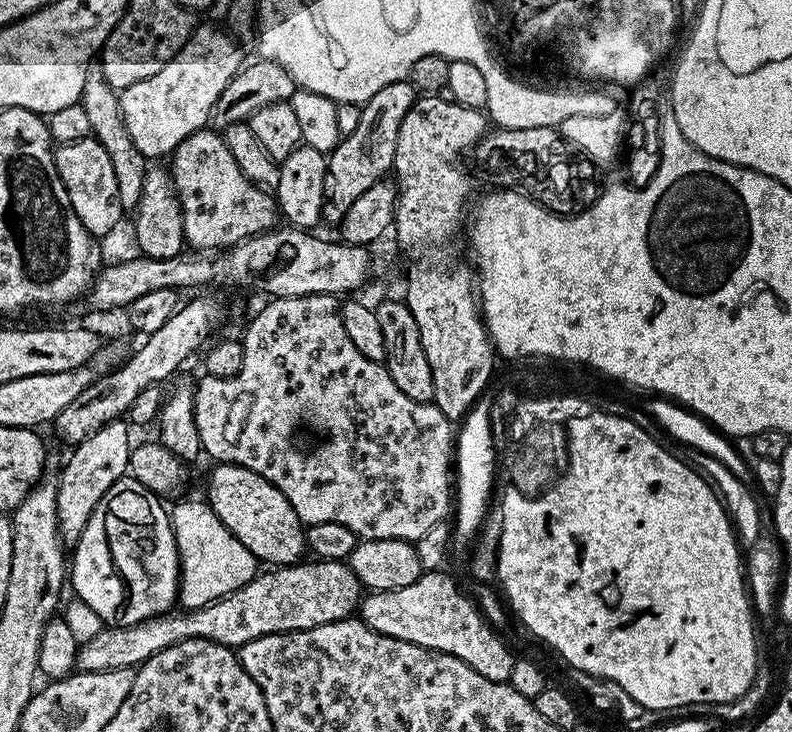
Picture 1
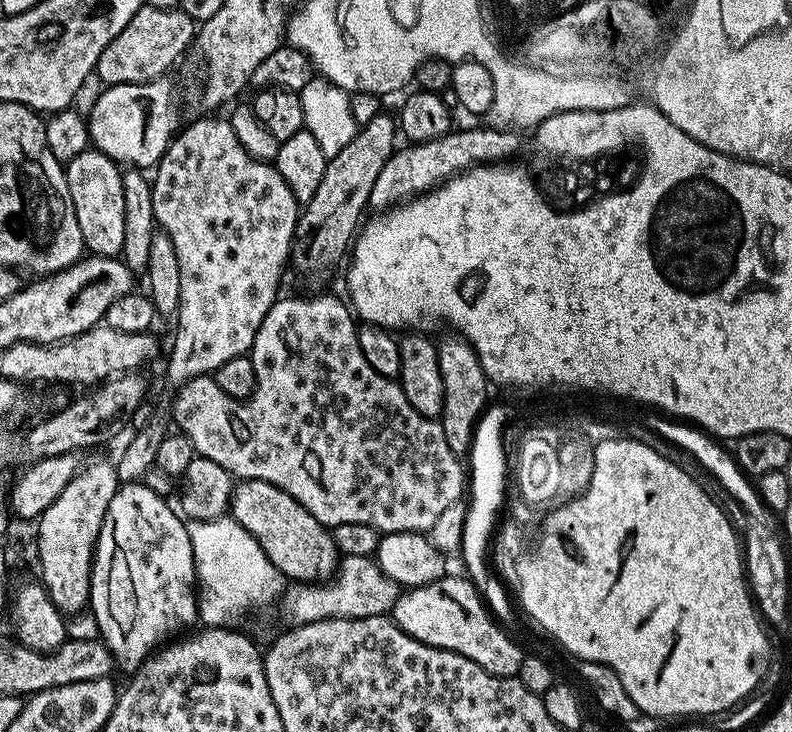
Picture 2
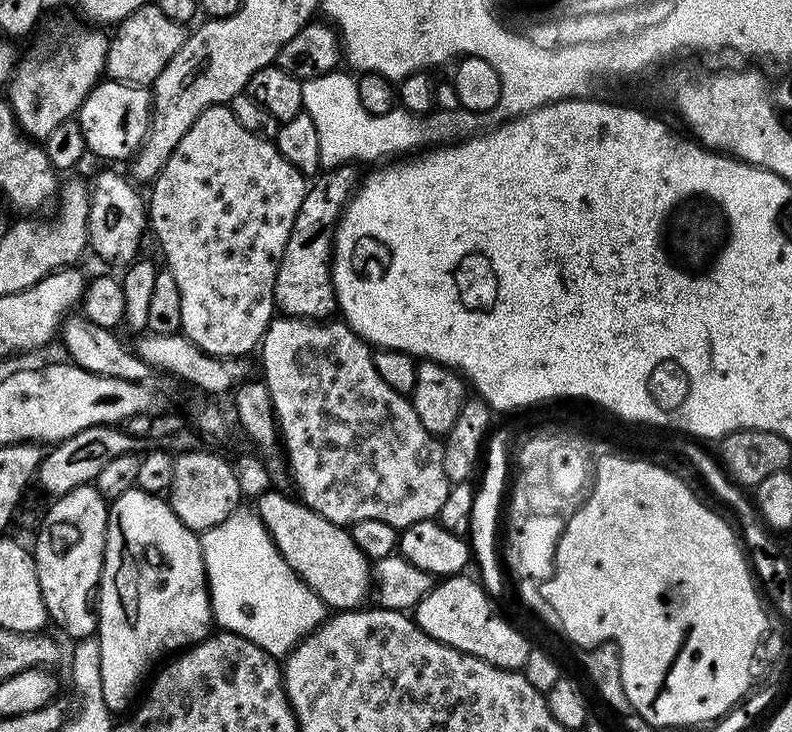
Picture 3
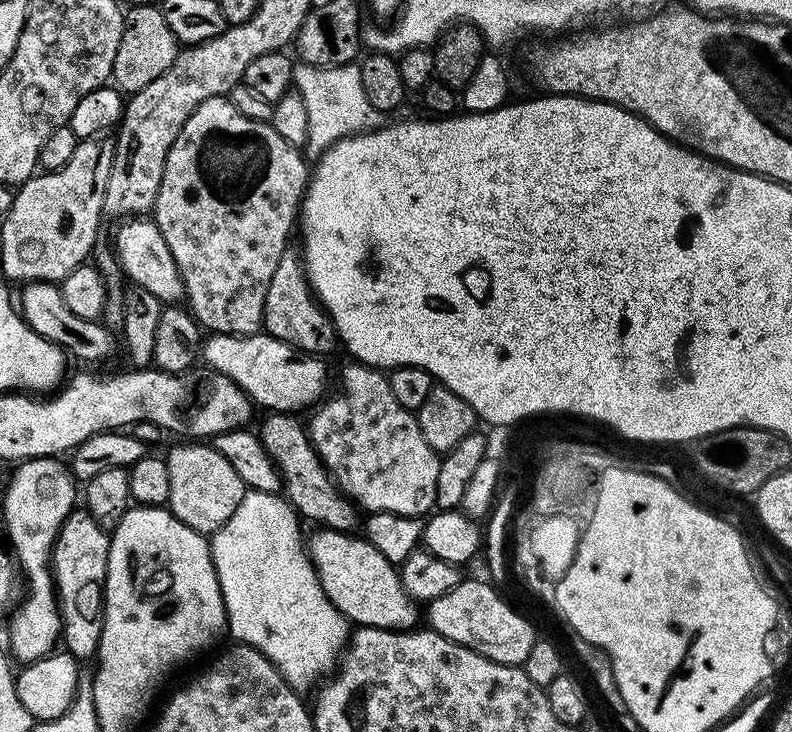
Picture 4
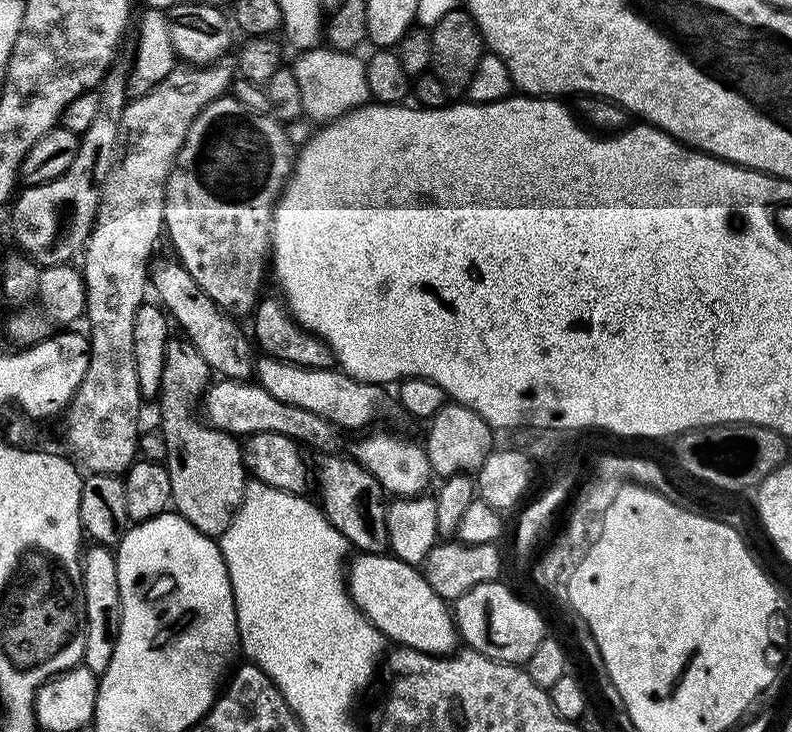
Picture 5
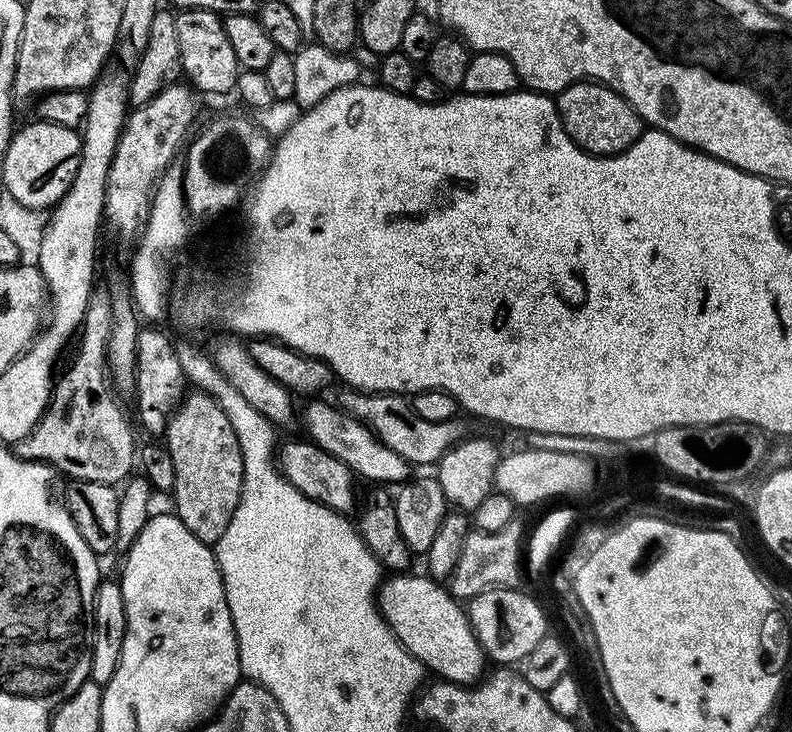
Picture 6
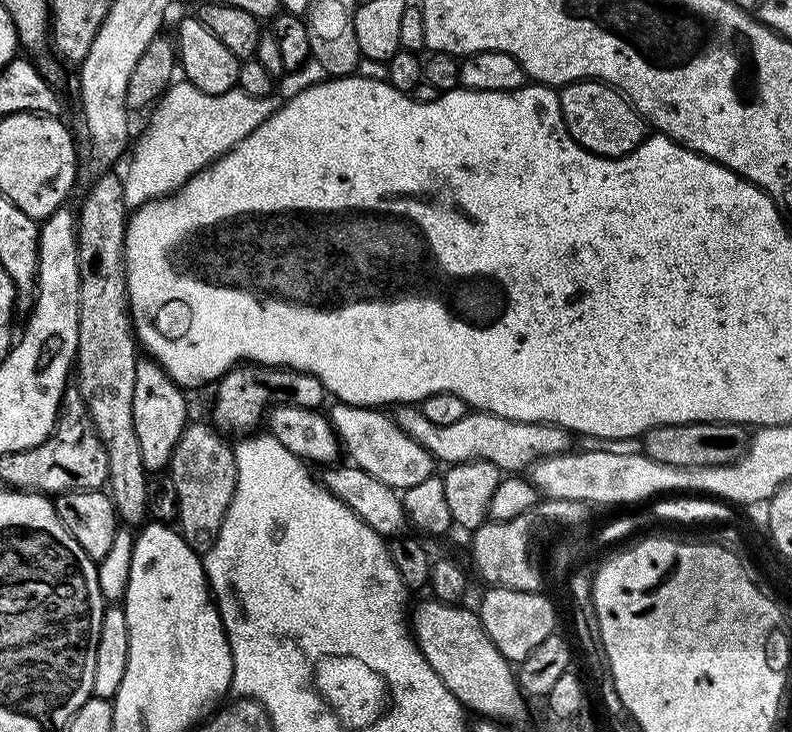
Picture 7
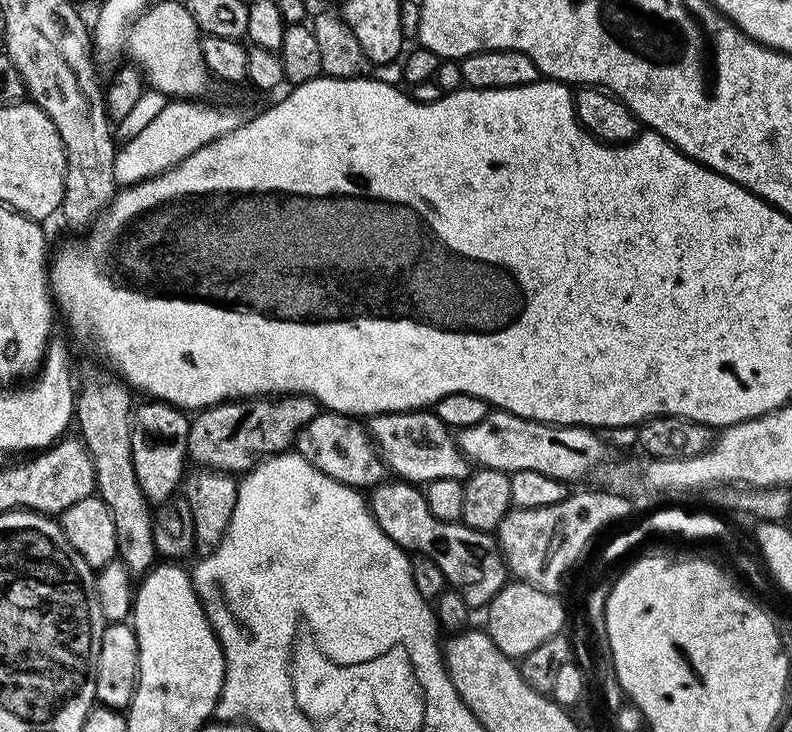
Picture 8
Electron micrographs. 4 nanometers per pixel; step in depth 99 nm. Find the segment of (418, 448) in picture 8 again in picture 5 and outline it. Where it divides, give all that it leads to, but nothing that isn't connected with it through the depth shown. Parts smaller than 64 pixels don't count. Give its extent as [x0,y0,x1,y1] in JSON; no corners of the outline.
[202,378,341,453]

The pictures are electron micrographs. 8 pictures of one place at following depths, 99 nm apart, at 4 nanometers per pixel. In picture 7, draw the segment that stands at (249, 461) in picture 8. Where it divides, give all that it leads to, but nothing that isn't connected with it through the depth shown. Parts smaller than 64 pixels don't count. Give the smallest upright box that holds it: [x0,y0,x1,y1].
[211,366,326,434]

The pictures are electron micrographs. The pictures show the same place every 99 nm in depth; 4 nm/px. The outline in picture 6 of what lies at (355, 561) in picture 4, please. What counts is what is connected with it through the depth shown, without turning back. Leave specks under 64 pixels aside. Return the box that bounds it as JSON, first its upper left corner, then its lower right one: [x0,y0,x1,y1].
[378,574,486,684]

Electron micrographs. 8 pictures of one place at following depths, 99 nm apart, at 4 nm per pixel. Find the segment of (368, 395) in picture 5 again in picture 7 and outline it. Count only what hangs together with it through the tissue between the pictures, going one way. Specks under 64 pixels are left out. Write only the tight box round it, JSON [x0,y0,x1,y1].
[390,404,574,474]

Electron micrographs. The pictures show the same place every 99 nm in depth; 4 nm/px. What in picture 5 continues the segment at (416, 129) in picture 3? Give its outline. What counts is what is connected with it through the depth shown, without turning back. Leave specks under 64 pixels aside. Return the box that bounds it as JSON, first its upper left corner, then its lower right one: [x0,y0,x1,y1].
[292,46,369,120]

